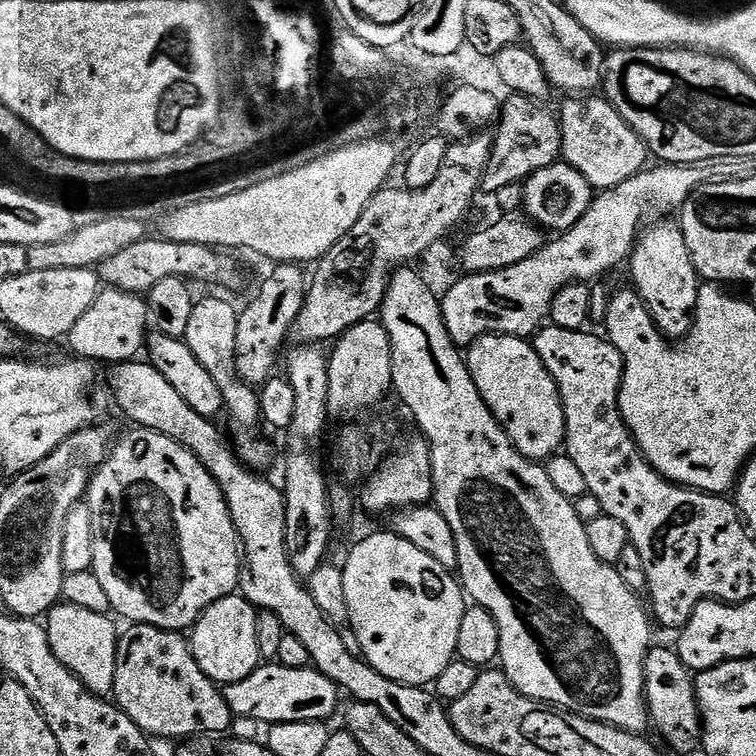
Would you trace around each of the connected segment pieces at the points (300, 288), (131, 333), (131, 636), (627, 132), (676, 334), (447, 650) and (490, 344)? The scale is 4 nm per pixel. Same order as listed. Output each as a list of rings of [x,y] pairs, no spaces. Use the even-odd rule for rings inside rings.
[[[277,263],[276,268],[260,284],[260,289],[256,292],[256,297],[249,302],[239,313],[238,336],[237,336],[237,372],[241,378],[253,386],[262,386],[277,371],[276,359],[285,351],[284,339],[289,339],[294,322],[302,310],[302,306],[308,297],[309,277],[304,276],[305,269],[298,264]]]
[[[105,287],[94,298],[90,310],[86,310],[86,314],[74,322],[68,331],[66,343],[76,351],[73,353],[79,359],[94,360],[101,366],[115,366],[135,361],[139,357],[136,355],[145,351],[149,335],[147,299],[143,295]]]
[[[129,623],[128,629],[118,636],[116,673],[112,696],[116,707],[121,708],[149,738],[161,736],[164,740],[183,741],[183,736],[200,736],[203,732],[224,732],[234,723],[230,706],[223,691],[209,676],[202,674],[202,666],[192,653],[192,645],[187,635],[171,632],[165,628],[155,628],[149,624]]]
[[[596,98],[565,99],[568,101],[561,106],[560,112],[558,111],[563,163],[578,170],[578,174],[582,174],[586,182],[590,182],[593,190],[622,186],[622,182],[644,171],[650,160],[648,147],[626,122],[626,118],[622,118],[622,114],[618,114],[618,110],[614,110],[614,106],[608,103],[607,99],[592,99]]]
[[[668,218],[657,219],[641,231],[626,268],[632,271],[631,287],[642,298],[660,333],[676,342],[687,336],[692,328],[702,281],[690,258],[690,250],[686,250],[686,238],[679,223],[672,221],[671,224],[670,221]]]
[[[391,530],[376,532],[358,541],[342,567],[348,607],[347,623],[352,624],[359,655],[370,667],[378,670],[378,674],[399,684],[435,685],[438,674],[442,674],[442,670],[457,659],[458,630],[462,626],[462,614],[466,607],[466,593],[459,579],[449,569],[434,562],[430,554],[418,550],[418,546]]]
[[[483,336],[467,349],[466,359],[482,402],[486,402],[510,442],[527,460],[547,462],[564,448],[566,418],[560,391],[525,337]]]

